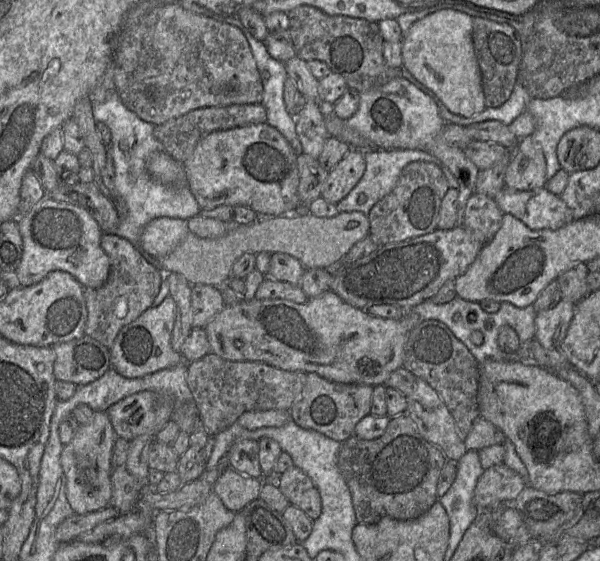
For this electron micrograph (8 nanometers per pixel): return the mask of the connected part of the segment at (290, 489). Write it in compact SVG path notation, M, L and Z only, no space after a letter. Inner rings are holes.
M293 466L279 477L277 487L290 505L303 510L312 520L322 512L321 495L311 478L301 469Z

